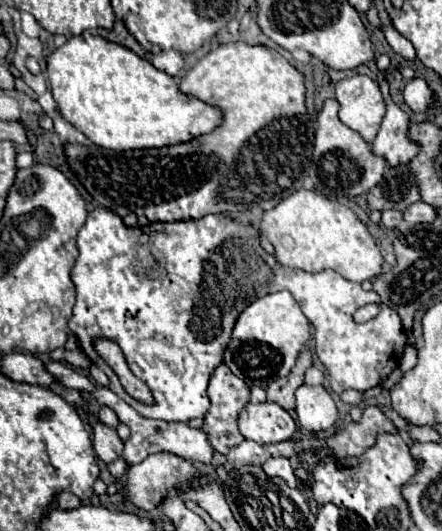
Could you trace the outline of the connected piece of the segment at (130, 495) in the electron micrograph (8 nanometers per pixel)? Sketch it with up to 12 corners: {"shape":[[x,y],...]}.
{"shape":[[149,455],[127,469],[125,499],[143,511],[195,479],[189,461]]}

